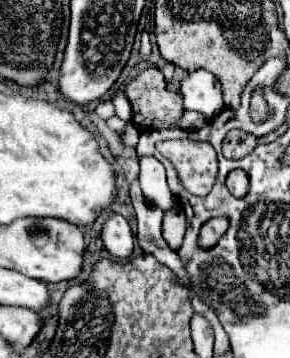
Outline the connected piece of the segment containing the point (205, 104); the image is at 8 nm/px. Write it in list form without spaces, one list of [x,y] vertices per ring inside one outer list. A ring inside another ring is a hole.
[[[198,69],[194,73],[186,73],[182,77],[180,95],[184,99],[186,111],[204,113],[208,119],[216,117],[224,109],[220,81],[204,69]]]

